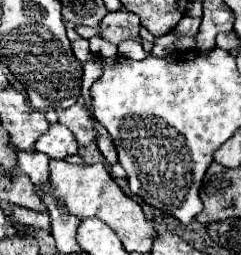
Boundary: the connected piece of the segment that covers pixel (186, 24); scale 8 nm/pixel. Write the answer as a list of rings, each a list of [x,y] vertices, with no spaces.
[[[184,16],[184,18],[180,20],[180,24],[178,24],[178,34],[180,34],[180,32],[186,32],[186,34],[190,34],[190,36],[196,36],[198,24],[200,24],[200,18],[188,18],[188,16]]]

